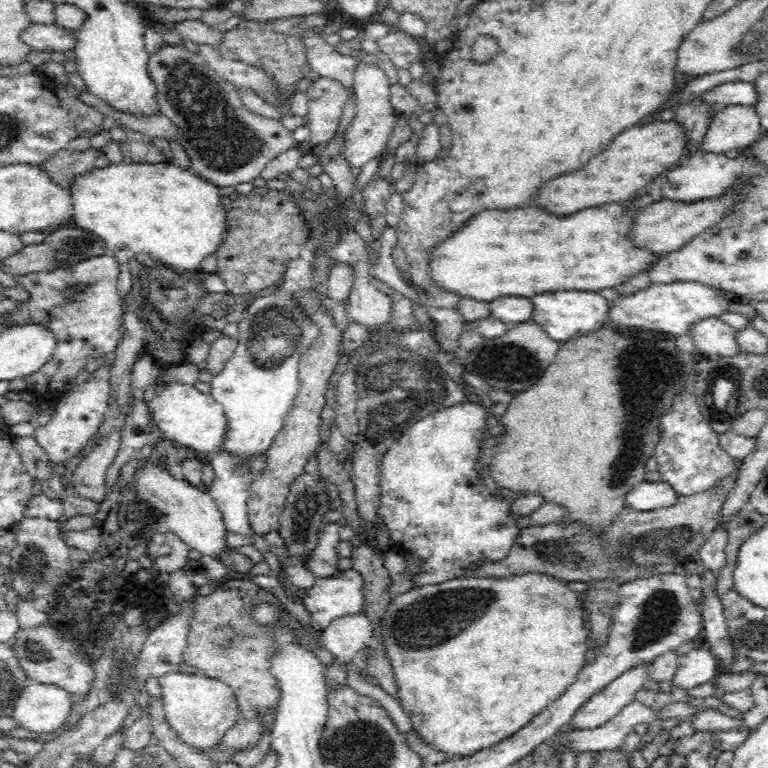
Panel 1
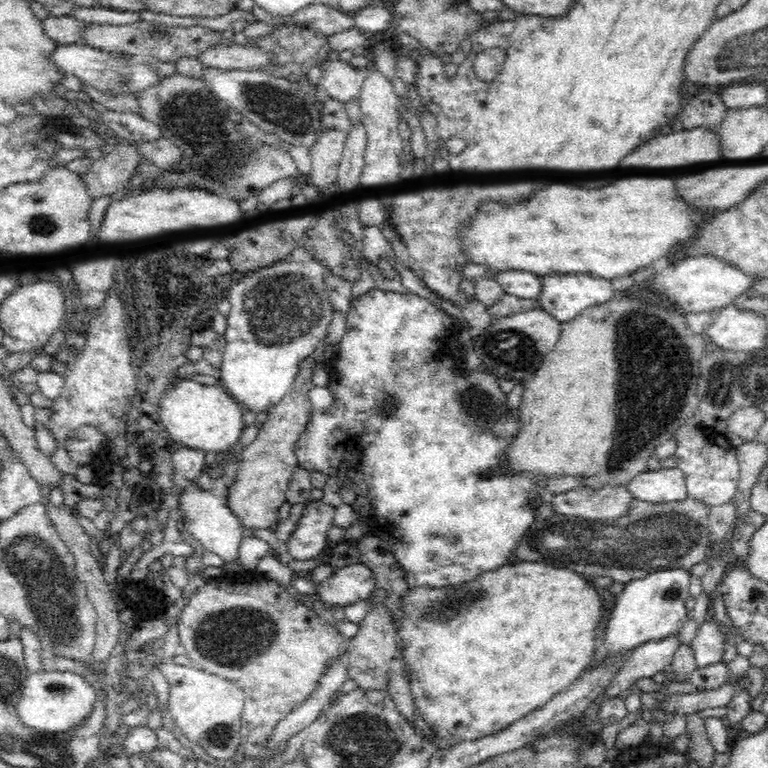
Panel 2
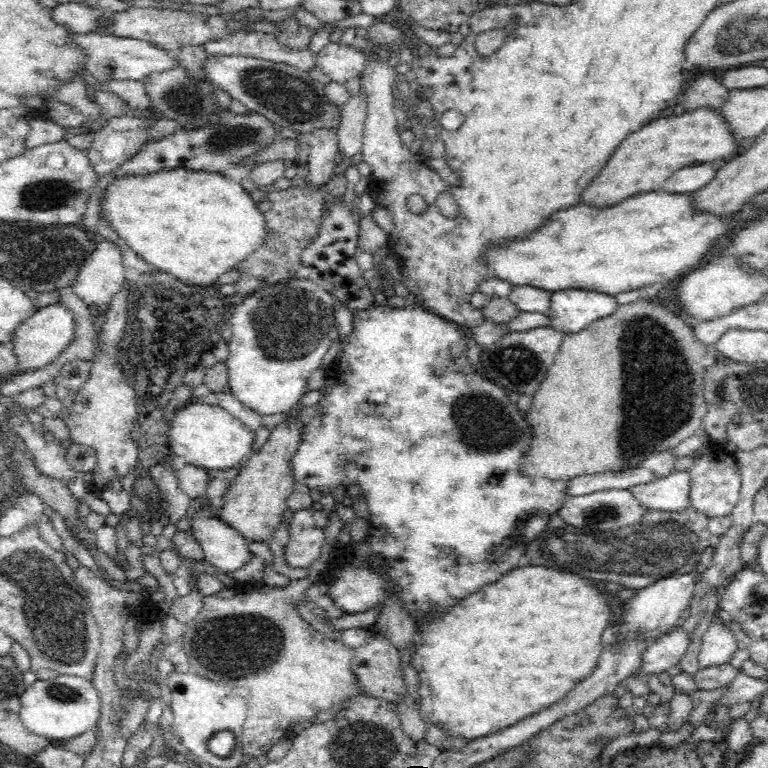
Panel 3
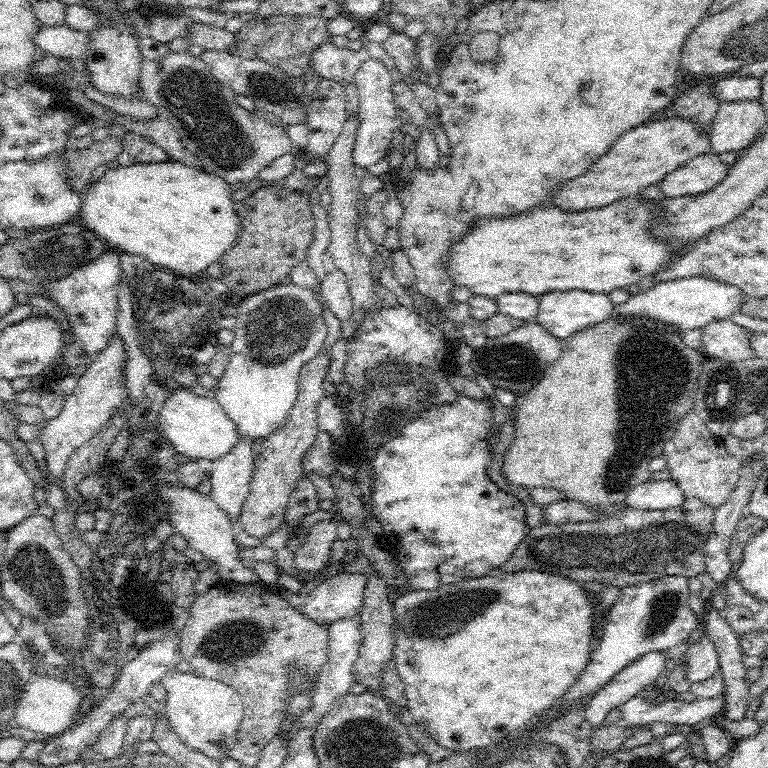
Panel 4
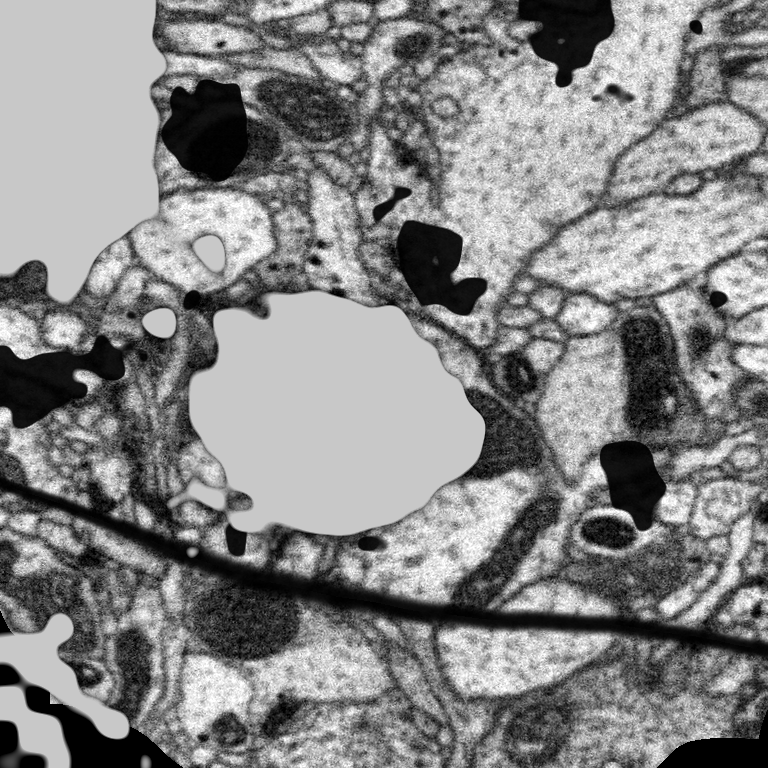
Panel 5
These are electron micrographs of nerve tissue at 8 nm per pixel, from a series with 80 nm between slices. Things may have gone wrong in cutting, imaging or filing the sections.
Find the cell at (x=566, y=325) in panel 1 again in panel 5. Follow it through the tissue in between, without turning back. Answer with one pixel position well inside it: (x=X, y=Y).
(x=581, y=316)

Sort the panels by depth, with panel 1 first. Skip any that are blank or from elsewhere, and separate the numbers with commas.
1, 4, 2, 3, 5

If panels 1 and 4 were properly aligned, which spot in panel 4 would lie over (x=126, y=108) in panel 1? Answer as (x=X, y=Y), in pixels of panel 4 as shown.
(x=126, y=108)

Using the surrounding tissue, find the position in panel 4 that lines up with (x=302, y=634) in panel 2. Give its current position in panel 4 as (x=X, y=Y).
(x=303, y=641)

